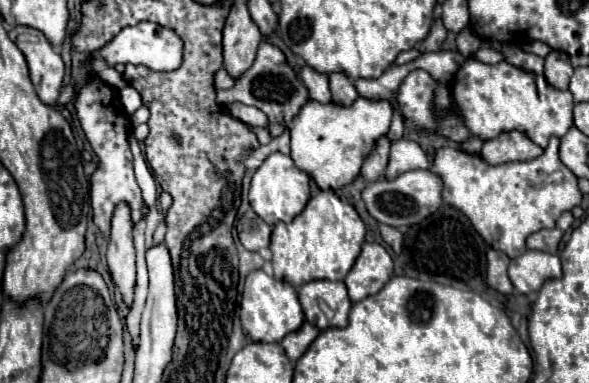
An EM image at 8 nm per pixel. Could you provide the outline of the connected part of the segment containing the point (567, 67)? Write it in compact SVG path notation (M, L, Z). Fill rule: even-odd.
M551 50L545 58L544 76L553 88L567 90L569 80L573 76L573 66L569 62L569 56L561 50Z

